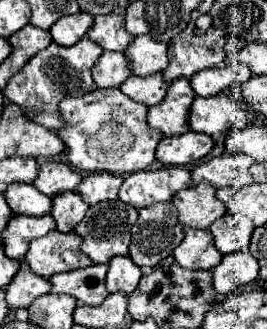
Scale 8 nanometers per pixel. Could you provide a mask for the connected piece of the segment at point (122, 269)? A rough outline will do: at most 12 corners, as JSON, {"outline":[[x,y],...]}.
{"outline":[[128,256],[108,264],[106,290],[132,294],[140,268]]}

